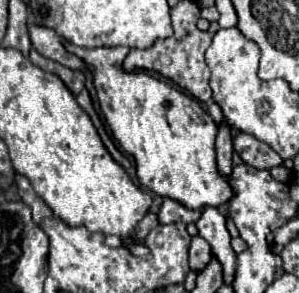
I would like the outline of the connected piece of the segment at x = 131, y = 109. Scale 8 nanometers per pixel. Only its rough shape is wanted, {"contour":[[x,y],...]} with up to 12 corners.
{"contour":[[66,44],[138,180],[190,210],[234,190],[216,122],[188,94],[124,72],[128,46]]}

